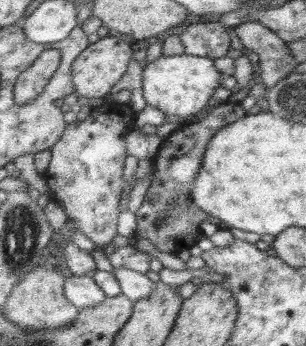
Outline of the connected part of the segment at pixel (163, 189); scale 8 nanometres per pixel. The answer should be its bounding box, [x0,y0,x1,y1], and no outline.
[135,99,246,256]

